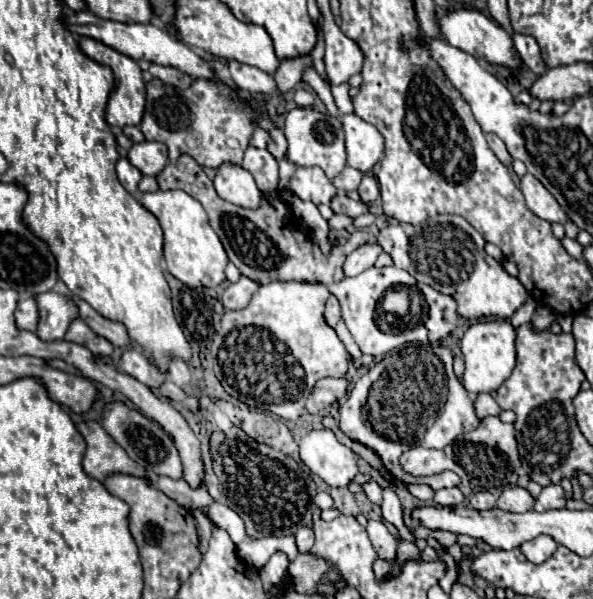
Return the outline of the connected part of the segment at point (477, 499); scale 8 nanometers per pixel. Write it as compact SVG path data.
M482 490L470 496L470 506L476 510L490 510L496 506L496 496L492 496L488 490Z

